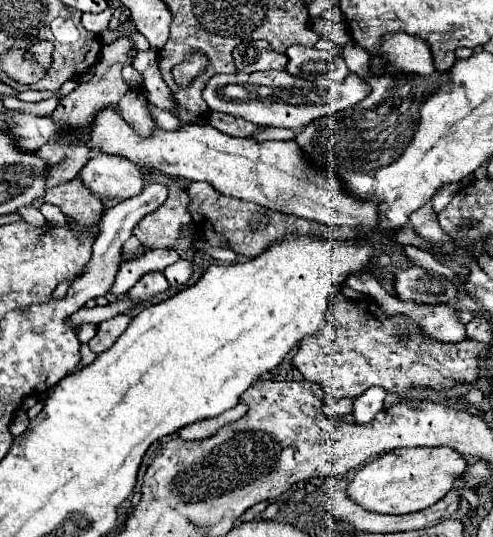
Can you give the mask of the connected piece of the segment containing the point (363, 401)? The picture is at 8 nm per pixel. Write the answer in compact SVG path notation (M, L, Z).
M370 388L366 392L362 392L362 396L354 398L354 418L358 424L366 424L370 422L380 410L384 410L384 398L386 398L386 390L382 388Z

